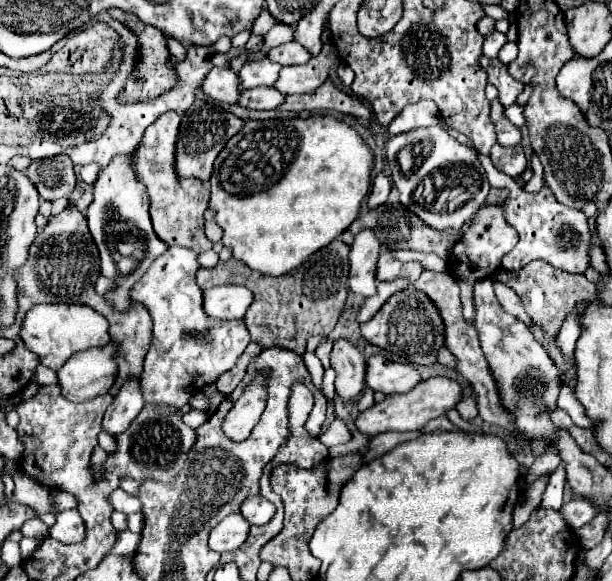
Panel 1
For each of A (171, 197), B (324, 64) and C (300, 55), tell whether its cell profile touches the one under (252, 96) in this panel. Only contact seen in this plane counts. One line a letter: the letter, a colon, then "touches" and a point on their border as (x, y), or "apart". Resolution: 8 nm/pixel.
A: apart
B: touches (279, 90)
C: apart

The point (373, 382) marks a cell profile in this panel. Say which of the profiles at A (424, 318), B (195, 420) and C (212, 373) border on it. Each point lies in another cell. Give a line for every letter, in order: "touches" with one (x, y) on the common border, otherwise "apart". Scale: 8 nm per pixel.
A: touches (411, 363)
B: apart
C: apart

